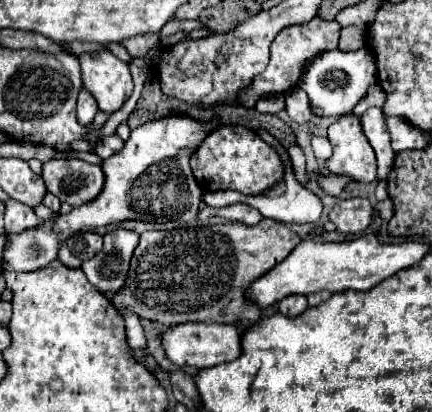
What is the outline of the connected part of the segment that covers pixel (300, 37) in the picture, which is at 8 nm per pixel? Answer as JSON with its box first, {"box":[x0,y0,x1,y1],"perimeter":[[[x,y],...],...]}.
{"box":[239,16,341,108],"perimeter":[[[315,16],[307,24],[301,24],[301,26],[293,26],[293,28],[283,28],[273,44],[271,44],[271,60],[269,60],[269,66],[263,74],[259,74],[253,84],[249,88],[245,88],[245,92],[241,92],[239,96],[239,104],[247,106],[247,108],[253,108],[257,104],[257,100],[265,94],[285,94],[289,92],[291,88],[297,86],[299,78],[301,78],[301,72],[303,72],[303,66],[317,54],[321,52],[329,52],[329,50],[335,50],[337,48],[337,40],[339,40],[339,30],[341,26],[337,24],[336,20],[324,20]]]}

